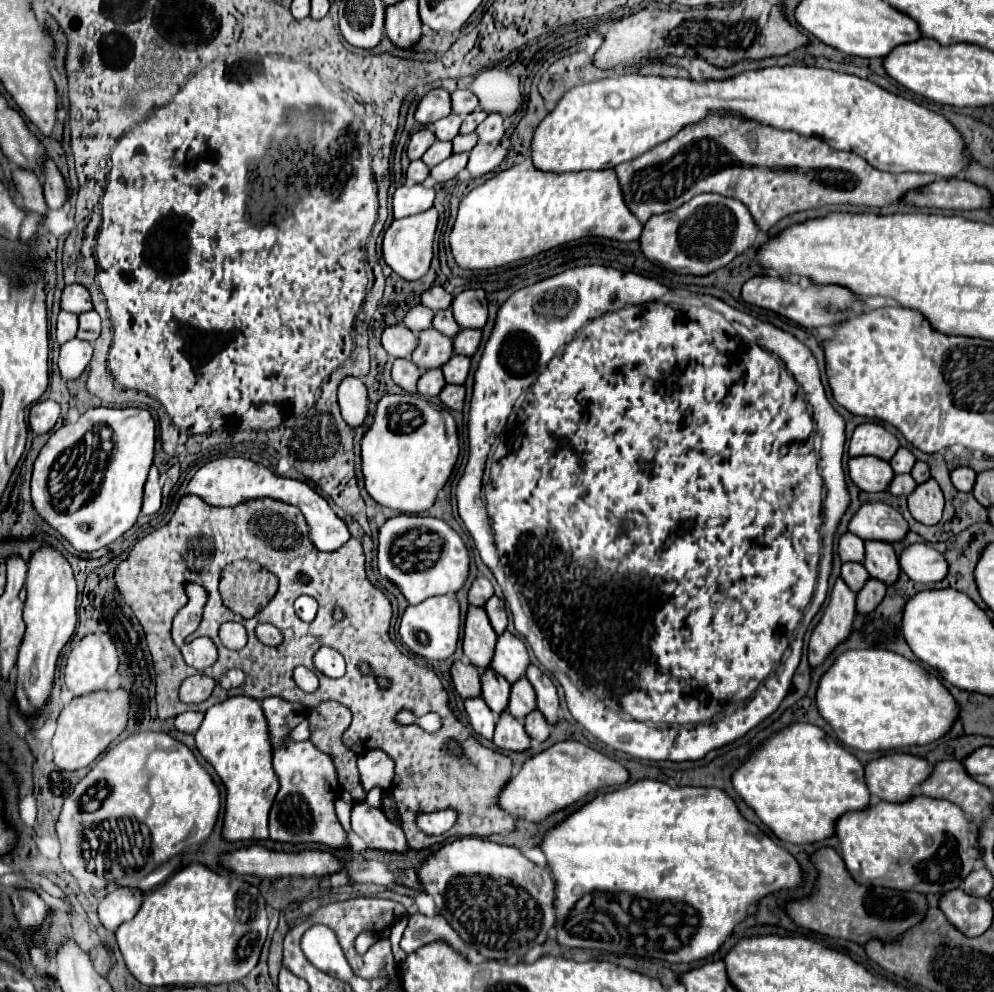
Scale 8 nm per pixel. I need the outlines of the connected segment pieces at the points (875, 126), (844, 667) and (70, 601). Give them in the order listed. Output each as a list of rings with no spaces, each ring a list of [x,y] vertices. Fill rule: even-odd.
[[[771,66],[741,72],[725,80],[689,80],[665,76],[625,74],[611,76],[597,82],[581,84],[565,92],[555,110],[537,126],[531,142],[531,158],[535,168],[545,172],[577,172],[615,168],[627,160],[641,156],[663,140],[675,136],[687,124],[699,124],[709,116],[739,116],[741,120],[755,120],[779,130],[793,130],[801,136],[819,136],[831,148],[851,150],[863,156],[873,168],[881,172],[931,172],[943,178],[957,176],[965,164],[965,144],[959,132],[943,116],[891,94],[877,84],[817,66]]]
[[[881,648],[839,654],[819,678],[815,700],[835,736],[845,746],[867,752],[929,744],[941,738],[957,718],[953,696],[925,666]]]
[[[53,548],[37,550],[27,570],[27,600],[23,610],[27,632],[19,648],[17,684],[15,684],[15,700],[19,712],[25,718],[35,716],[51,698],[53,676],[55,676],[59,654],[63,646],[69,642],[69,638],[73,636],[77,624],[75,600],[77,600],[77,584],[69,562],[61,556],[59,550]]]

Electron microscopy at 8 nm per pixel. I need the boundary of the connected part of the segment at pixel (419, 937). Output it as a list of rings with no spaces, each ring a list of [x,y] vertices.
[[[423,914],[411,916],[409,926],[407,926],[407,930],[405,930],[403,938],[401,938],[401,950],[405,954],[411,954],[411,952],[417,952],[419,948],[423,948],[423,944],[431,944],[433,940],[443,940],[445,944],[451,944],[451,948],[455,948],[455,952],[467,956],[463,940],[443,920],[443,916],[427,918]]]

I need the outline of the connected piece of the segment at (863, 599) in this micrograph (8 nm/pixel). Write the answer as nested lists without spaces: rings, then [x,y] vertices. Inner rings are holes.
[[[869,578],[867,584],[857,592],[857,608],[861,614],[871,612],[871,608],[875,608],[885,596],[885,584],[881,580]]]

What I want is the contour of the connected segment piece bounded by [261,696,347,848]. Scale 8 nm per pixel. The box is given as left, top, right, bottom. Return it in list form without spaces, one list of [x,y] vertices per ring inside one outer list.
[[[277,696],[265,698],[261,706],[269,722],[273,748],[275,748],[273,768],[281,784],[269,814],[269,836],[277,842],[293,842],[293,844],[315,842],[327,848],[347,846],[347,834],[343,832],[339,818],[335,814],[335,800],[339,798],[341,790],[339,790],[337,772],[335,772],[335,764],[331,762],[331,756],[319,752],[310,740],[291,742],[287,738],[287,734],[297,724],[301,724],[303,718],[307,718],[307,710],[299,704],[287,702]]]

